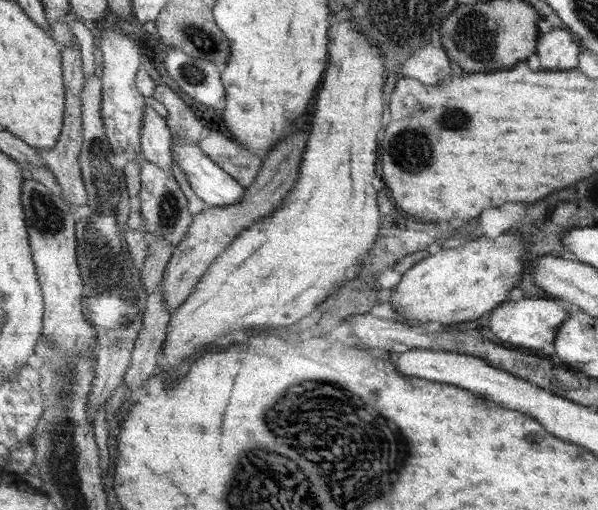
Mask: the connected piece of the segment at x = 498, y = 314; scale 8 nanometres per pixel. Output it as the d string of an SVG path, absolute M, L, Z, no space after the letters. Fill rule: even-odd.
M526 297L522 301L503 303L495 308L489 318L489 327L506 343L521 345L523 349L539 351L549 343L555 343L558 330L570 317L569 313L557 306L557 301Z

